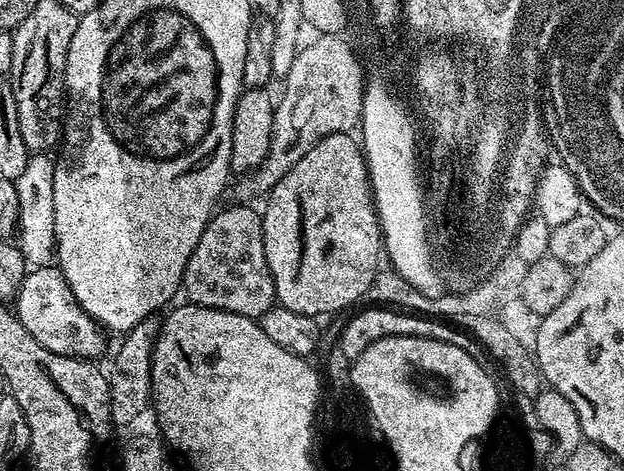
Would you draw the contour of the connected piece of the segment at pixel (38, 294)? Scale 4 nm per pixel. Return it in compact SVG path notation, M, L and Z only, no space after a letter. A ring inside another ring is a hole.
M57 266L36 267L27 270L24 281L16 296L16 314L18 320L40 341L45 350L52 353L66 354L88 360L97 360L97 355L106 347L107 336L96 320L88 317L84 309L76 301L68 281ZM103 335L103 336L102 336Z

